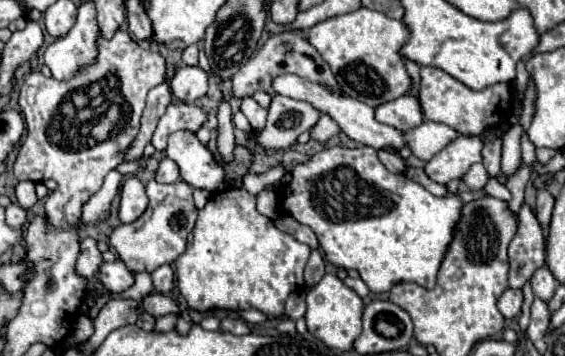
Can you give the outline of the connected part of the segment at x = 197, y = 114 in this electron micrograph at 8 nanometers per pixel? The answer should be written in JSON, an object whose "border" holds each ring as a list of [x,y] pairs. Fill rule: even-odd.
{"border":[[[173,101],[167,107],[165,115],[159,119],[159,125],[155,129],[151,143],[157,151],[163,151],[167,147],[167,139],[169,139],[171,133],[183,131],[183,129],[195,133],[205,123],[205,119],[207,117],[199,107],[187,105],[187,103],[181,103],[181,101]]]}

